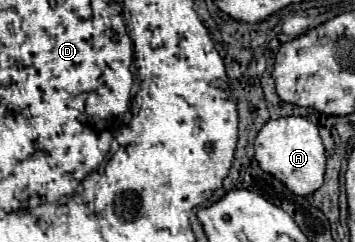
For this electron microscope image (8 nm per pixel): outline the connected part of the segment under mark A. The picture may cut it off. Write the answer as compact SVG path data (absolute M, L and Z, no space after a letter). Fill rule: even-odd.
M284 116L268 120L254 140L254 150L256 150L254 158L260 164L260 168L278 178L290 192L298 196L308 196L322 186L326 152L314 122L300 116Z

